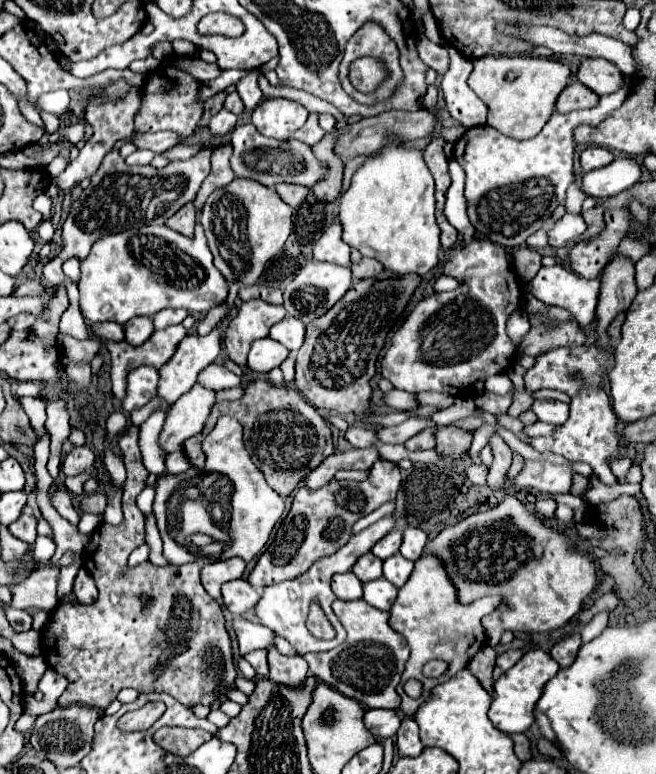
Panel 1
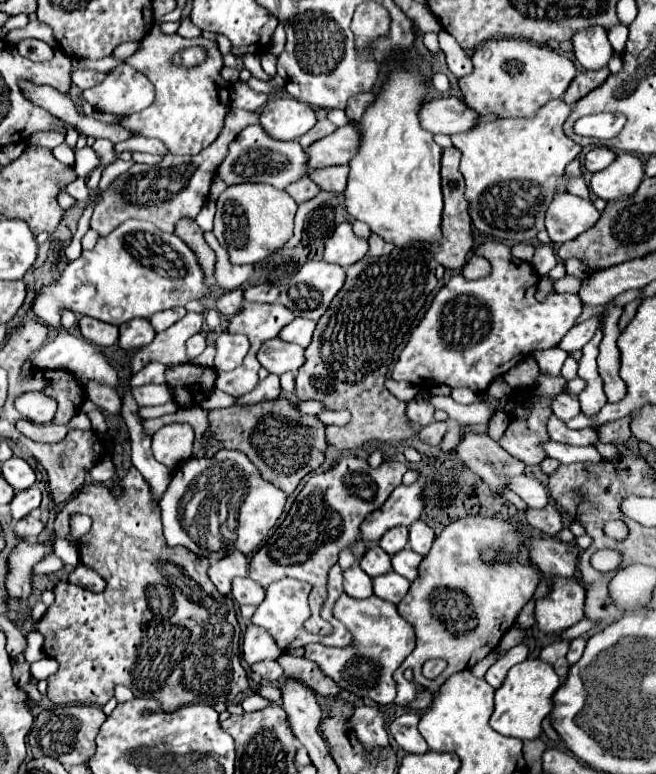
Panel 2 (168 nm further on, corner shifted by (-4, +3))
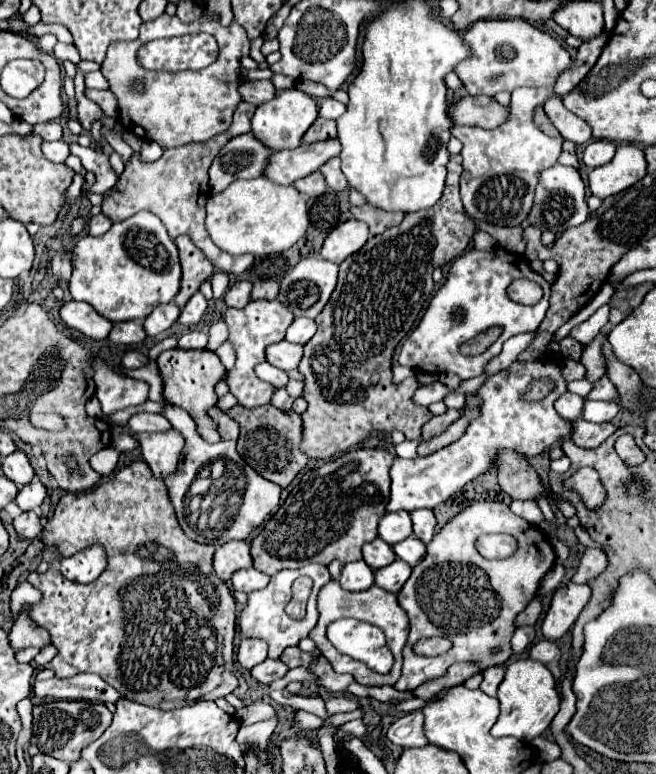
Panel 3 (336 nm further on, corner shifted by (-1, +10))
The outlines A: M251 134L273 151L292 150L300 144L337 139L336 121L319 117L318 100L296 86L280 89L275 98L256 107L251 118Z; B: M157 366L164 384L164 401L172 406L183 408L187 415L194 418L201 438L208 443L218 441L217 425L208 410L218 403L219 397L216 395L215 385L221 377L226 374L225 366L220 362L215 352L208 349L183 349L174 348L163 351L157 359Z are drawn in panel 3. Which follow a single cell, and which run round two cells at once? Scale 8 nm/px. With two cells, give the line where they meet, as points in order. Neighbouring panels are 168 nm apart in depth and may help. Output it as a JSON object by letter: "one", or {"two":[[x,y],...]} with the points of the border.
{"A":{"two":[[319,117],[304,133],[301,138],[302,142]]},"B":"one"}

